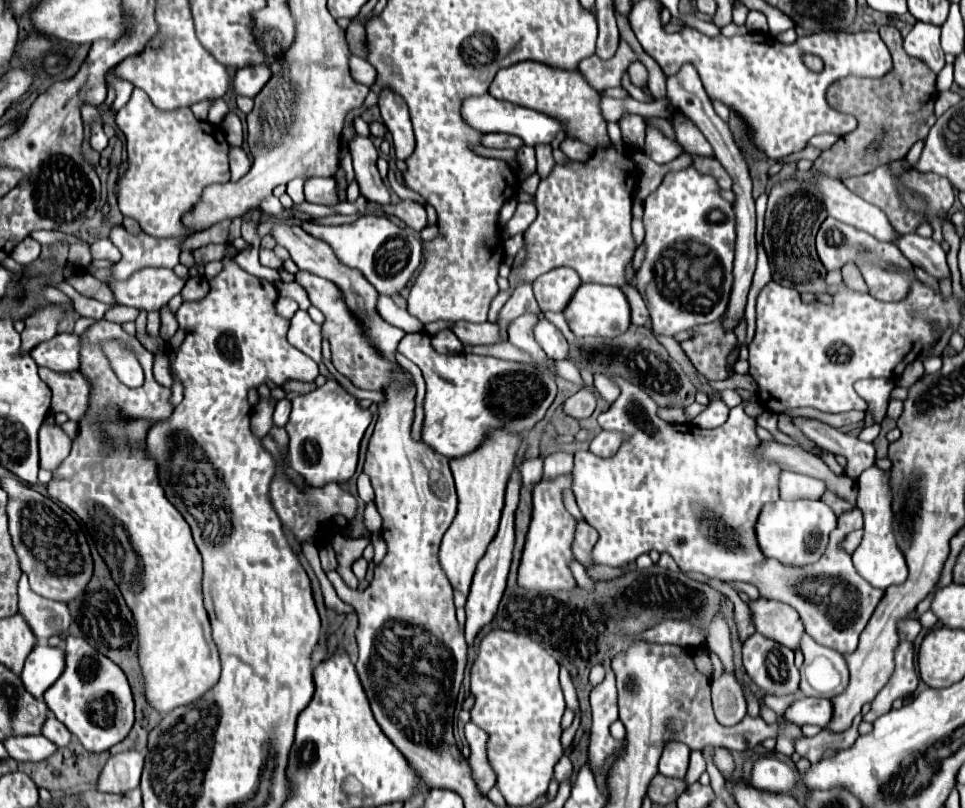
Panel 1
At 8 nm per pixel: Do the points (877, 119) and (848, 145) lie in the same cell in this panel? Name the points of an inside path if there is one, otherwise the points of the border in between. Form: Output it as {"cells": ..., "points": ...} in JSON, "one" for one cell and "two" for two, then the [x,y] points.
{"cells":"one","points":[[868,139]]}

